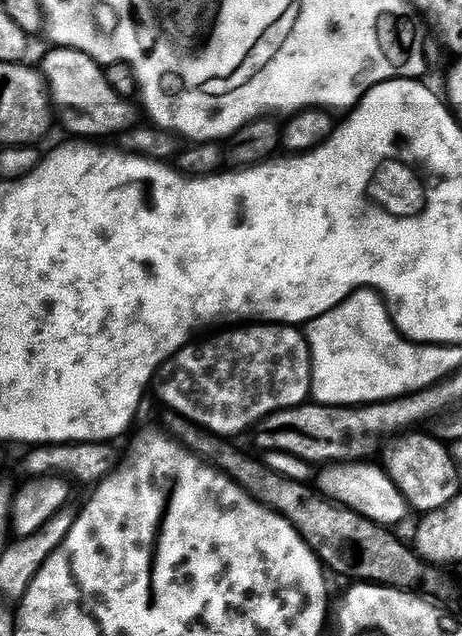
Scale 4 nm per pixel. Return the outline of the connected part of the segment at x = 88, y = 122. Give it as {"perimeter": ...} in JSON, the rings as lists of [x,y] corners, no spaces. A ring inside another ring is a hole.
{"perimeter":[[[56,47],[45,57],[42,74],[58,108],[59,122],[60,119],[64,122],[65,129],[72,134],[69,136],[96,141],[99,140],[99,135],[119,136],[137,126],[135,109],[112,88],[112,83],[104,76],[104,71],[101,64],[73,47]]]}

